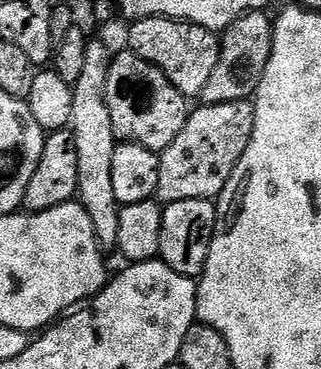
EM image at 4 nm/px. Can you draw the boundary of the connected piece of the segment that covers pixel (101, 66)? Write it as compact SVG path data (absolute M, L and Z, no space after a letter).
M90 40L83 60L83 73L80 74L73 88L71 104L71 120L68 129L75 136L75 152L79 155L77 165L77 197L76 201L91 216L91 224L95 224L95 236L102 251L112 251L117 245L119 236L119 212L121 205L115 200L115 187L111 184L111 159L115 156L115 148L119 145L115 136L115 128L111 128L111 112L107 108L107 72L111 61L111 50L101 42Z

